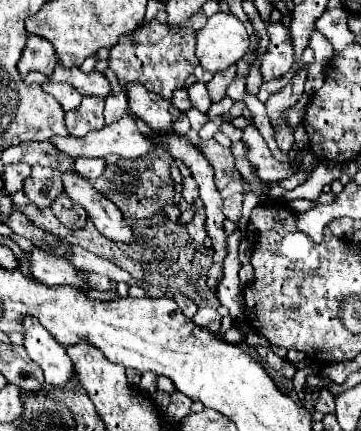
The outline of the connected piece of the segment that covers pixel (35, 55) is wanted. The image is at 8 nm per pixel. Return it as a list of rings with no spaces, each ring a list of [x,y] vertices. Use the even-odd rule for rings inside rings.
[[[31,35],[27,39],[23,57],[17,63],[17,69],[19,69],[19,73],[23,77],[27,73],[31,73],[31,71],[39,71],[43,75],[51,75],[51,71],[55,69],[55,63],[57,63],[57,57],[55,57],[55,51],[53,51],[51,43],[47,39]]]

